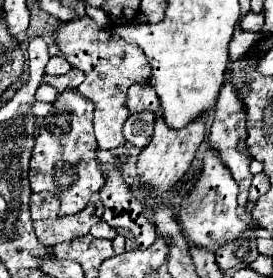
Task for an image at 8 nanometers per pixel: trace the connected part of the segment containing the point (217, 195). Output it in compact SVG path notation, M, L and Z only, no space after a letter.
M211 149L205 151L205 167L199 181L181 203L179 219L189 241L211 251L217 251L221 245L237 239L249 229L249 225L237 217L237 183L233 181L229 169L221 163L219 155Z

